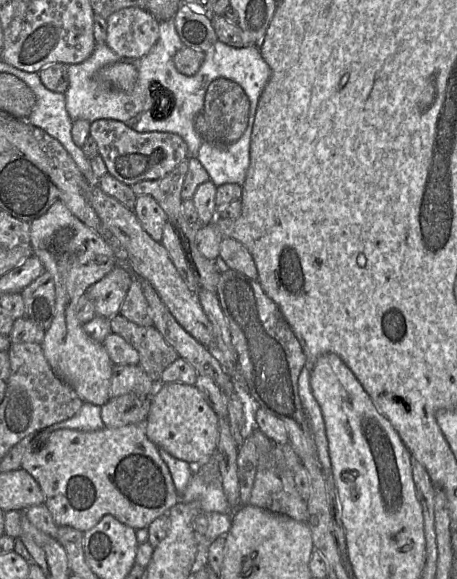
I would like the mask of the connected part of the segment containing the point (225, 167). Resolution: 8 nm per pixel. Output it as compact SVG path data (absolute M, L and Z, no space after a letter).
M258 82L258 86L254 86L252 83L252 89L249 89L248 86L243 86L244 92L246 93L249 103L250 103L250 112L248 118L248 125L243 135L234 143L230 145L218 145L209 141L204 141L201 145L197 159L200 164L207 171L210 180L216 187L219 187L226 183L236 183L243 185L247 170L250 164L250 141L253 130L253 124L255 119L255 114L257 110L257 105L259 98L266 86L267 82Z

